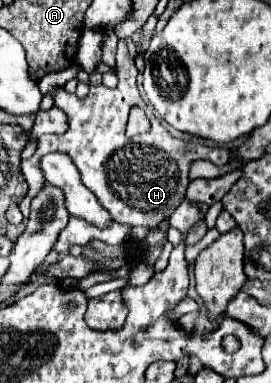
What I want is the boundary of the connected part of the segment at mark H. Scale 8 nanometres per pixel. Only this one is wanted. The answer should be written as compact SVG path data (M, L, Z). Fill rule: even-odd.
M118 41L114 71L118 77L118 85L114 89L106 89L104 85L90 87L90 93L86 95L86 99L78 99L76 95L64 89L50 91L54 105L68 115L68 131L64 135L42 135L38 141L36 153L30 159L22 161L22 175L28 183L28 193L20 203L20 211L24 217L28 217L30 201L44 185L44 175L38 161L48 151L66 153L72 159L72 163L76 163L82 183L96 195L98 203L112 215L116 223L122 223L128 227L136 227L136 225L158 227L160 221L168 219L172 211L186 197L186 189L190 185L188 171L194 161L206 159L218 167L228 163L230 159L228 149L224 147L212 149L202 143L192 143L192 141L188 143L184 139L176 139L166 131L162 121L154 117L152 107L146 105L140 97L140 91L136 85L138 69L134 65L134 59L128 53L126 41ZM134 105L146 111L152 123L152 129L146 135L128 139L124 131L126 131L128 111Z

